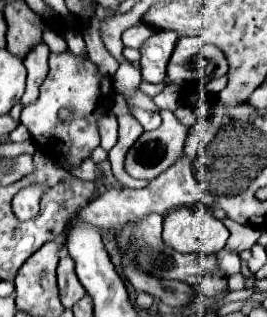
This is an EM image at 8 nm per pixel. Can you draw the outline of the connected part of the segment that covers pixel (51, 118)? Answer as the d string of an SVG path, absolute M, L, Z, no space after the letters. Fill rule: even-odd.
M70 51L60 55L54 53L50 55L50 71L40 87L40 97L36 103L24 107L20 117L22 125L30 129L40 149L46 149L54 157L54 139L56 139L60 153L64 153L72 165L78 165L82 159L90 155L94 147L98 147L100 137L98 137L96 121L108 111L108 103L110 103L108 93L102 91L102 79L104 75L100 75L98 67L86 57L76 57ZM60 109L70 109L72 119L60 121L58 119Z

